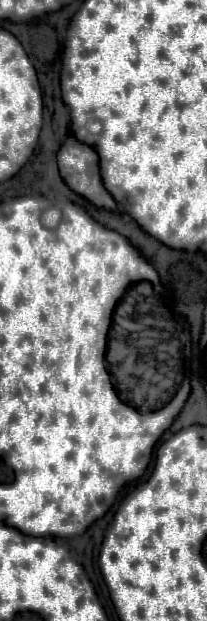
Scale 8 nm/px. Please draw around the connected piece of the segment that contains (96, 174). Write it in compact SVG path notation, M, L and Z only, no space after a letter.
M68 136L58 152L58 166L64 182L74 192L78 192L98 208L116 208L114 198L110 196L110 192L106 192L102 184L98 154L94 152L94 148L76 140L74 136Z

